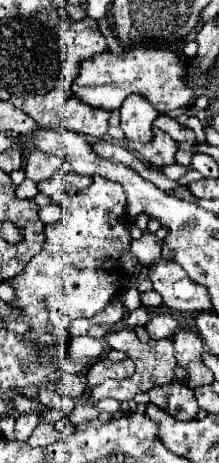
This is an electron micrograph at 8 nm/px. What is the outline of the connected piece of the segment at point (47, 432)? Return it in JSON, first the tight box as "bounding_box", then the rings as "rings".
{"bounding_box":[26,420,54,446],"rings":[[[40,420],[40,426],[36,428],[36,432],[32,432],[32,436],[26,440],[28,446],[48,446],[54,444],[54,428],[46,422]]]}

